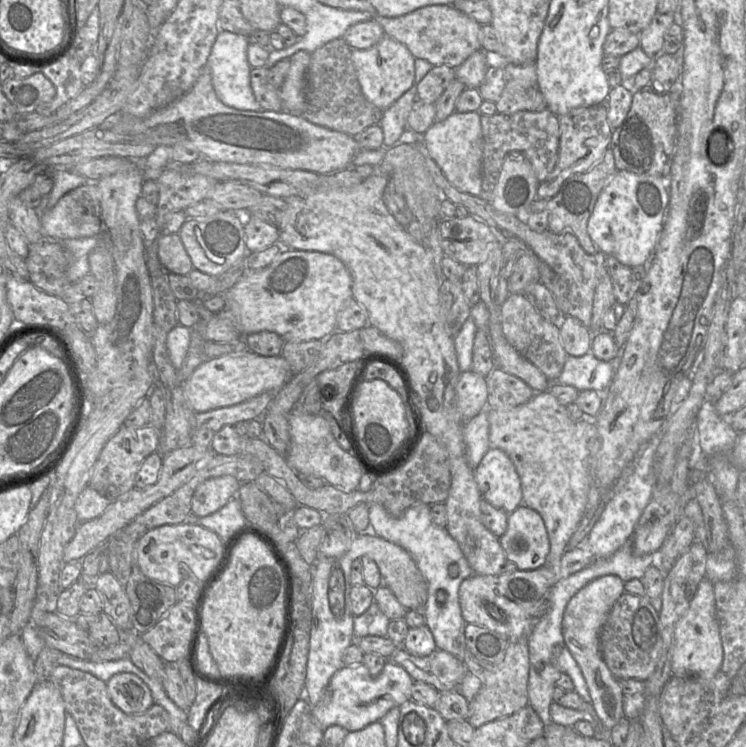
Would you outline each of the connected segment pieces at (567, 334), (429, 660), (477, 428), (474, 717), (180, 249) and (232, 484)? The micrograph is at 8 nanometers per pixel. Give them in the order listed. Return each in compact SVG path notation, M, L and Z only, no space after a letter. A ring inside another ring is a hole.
M563 316L559 321L560 339L570 356L582 356L591 351L592 332L573 316Z
M397 647L387 661L404 668L413 681L427 683L438 692L456 690L467 674L462 660L439 649L427 656L416 656L403 647Z
M488 408L463 422L462 433L466 445L466 459L469 466L475 470L490 448Z
M518 638L508 643L504 659L497 665L494 674L481 686L468 704L468 723L475 729L489 722L508 717L528 702L529 651L527 638Z
M162 231L157 239L157 254L167 273L188 275L193 268L179 232Z
M231 475L209 478L197 486L192 496L191 511L197 517L208 516L221 509L228 500L237 496L241 483Z

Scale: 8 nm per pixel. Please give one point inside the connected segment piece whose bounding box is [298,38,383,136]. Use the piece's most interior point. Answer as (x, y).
(334, 100)

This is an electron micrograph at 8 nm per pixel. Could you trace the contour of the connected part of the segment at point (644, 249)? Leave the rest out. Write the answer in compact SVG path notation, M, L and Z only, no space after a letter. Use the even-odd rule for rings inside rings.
M618 170L600 192L588 219L587 231L598 250L628 266L647 264L662 233L669 192L666 179Z

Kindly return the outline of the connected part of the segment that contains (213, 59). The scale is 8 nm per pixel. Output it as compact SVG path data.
M220 30L211 49L206 67L210 71L214 91L223 104L238 110L259 111L262 108L255 99L250 85L252 67L247 60L249 42L250 38L247 36Z

